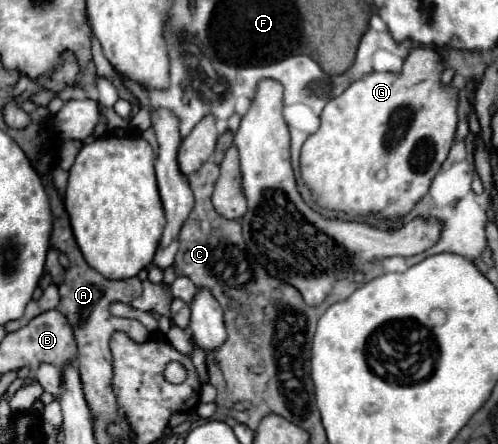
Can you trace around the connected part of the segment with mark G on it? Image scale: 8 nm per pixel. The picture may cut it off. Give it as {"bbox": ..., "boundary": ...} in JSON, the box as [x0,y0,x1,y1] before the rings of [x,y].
{"bbox":[301,48,459,218],"boundary":[[[411,48],[411,52],[407,54],[405,62],[403,62],[403,70],[401,72],[369,72],[365,78],[359,78],[357,82],[349,84],[349,88],[337,96],[331,98],[327,102],[327,106],[321,112],[321,126],[315,134],[311,134],[303,148],[301,148],[301,176],[305,180],[305,184],[311,188],[315,200],[319,206],[323,208],[331,208],[331,210],[339,210],[339,212],[347,212],[347,214],[377,214],[379,218],[397,218],[407,214],[417,200],[421,200],[429,186],[433,176],[437,174],[437,170],[441,168],[441,164],[445,162],[449,148],[455,140],[455,130],[457,130],[457,106],[459,106],[459,88],[453,84],[443,82],[443,68],[441,68],[441,56],[433,50],[433,48]]]}

